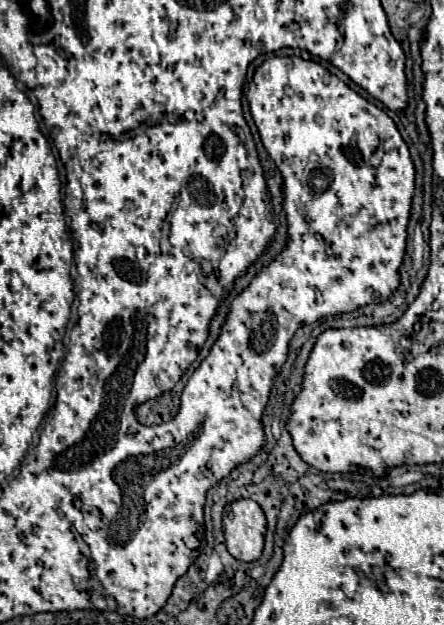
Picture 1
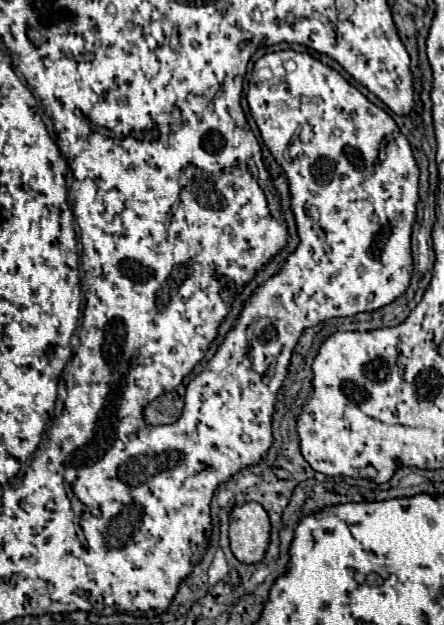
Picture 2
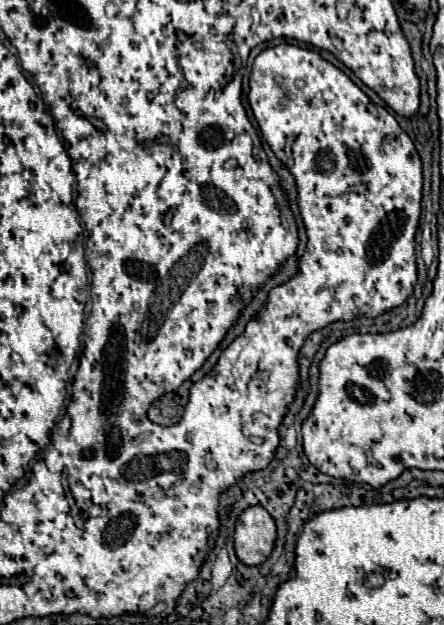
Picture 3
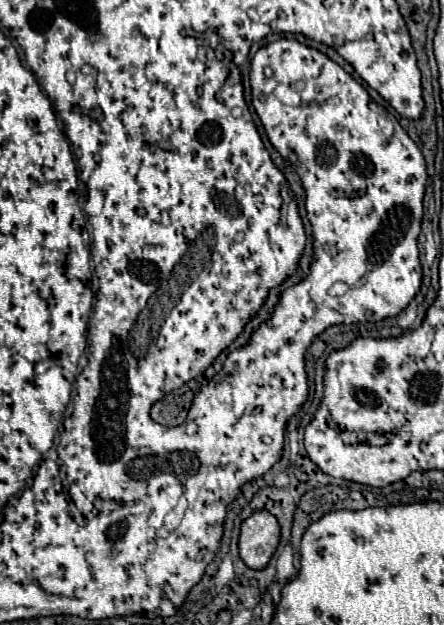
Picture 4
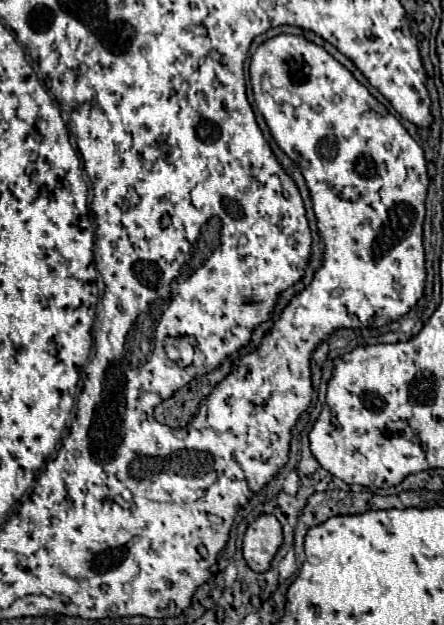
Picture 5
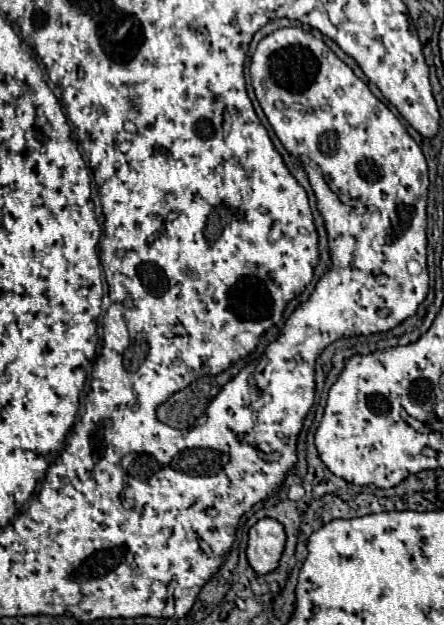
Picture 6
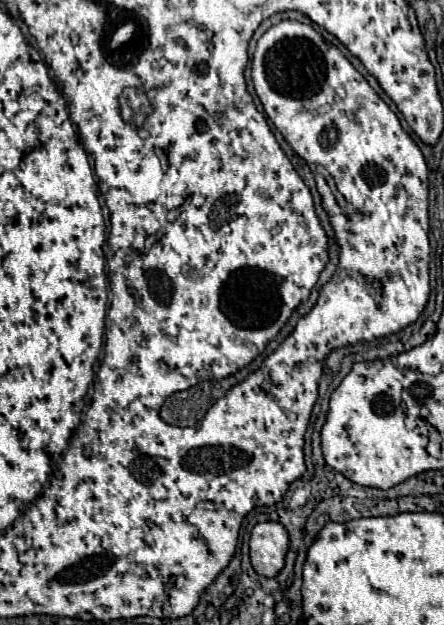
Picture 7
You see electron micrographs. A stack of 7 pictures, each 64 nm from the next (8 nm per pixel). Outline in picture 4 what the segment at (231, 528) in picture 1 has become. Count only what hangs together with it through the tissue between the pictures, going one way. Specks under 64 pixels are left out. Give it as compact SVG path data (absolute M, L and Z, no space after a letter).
M266 510L254 512L240 530L240 556L254 570L266 568L280 542L280 526L276 516Z

